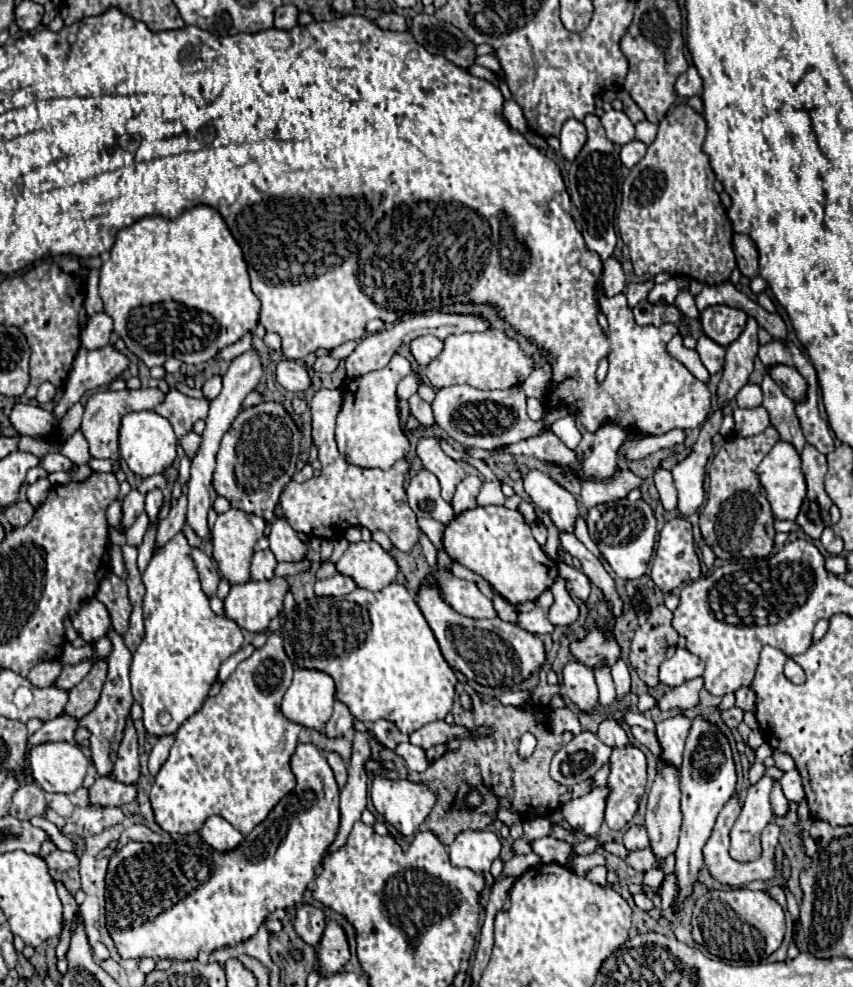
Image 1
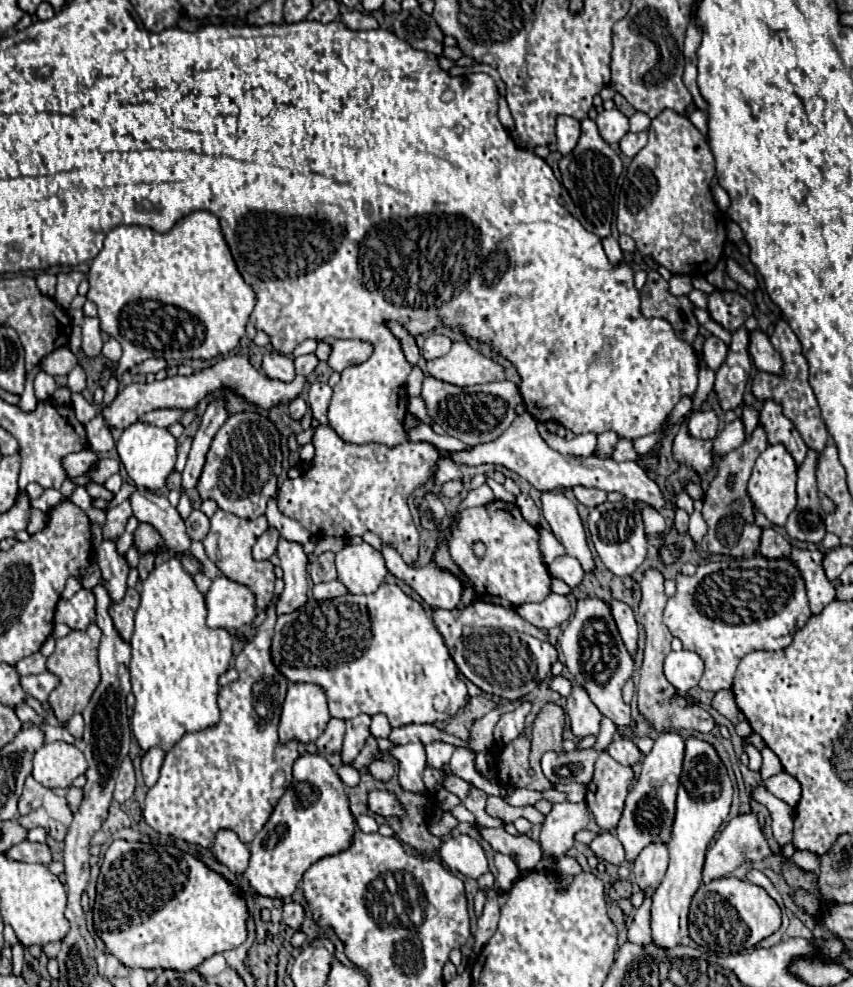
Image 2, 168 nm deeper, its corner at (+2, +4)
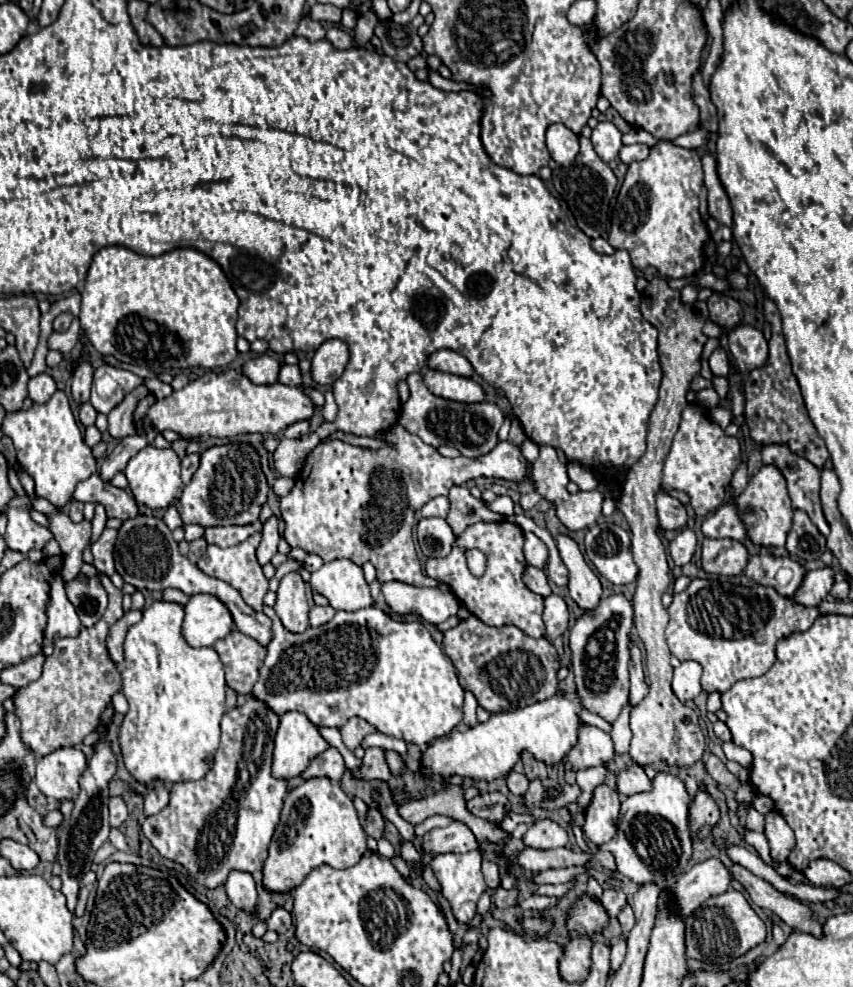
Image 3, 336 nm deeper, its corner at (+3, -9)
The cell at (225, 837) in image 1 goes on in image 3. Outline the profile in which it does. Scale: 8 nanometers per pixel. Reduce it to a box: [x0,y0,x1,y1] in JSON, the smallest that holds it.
[224,871,256,911]

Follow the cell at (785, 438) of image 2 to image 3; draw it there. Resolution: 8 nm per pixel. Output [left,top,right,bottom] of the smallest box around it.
[762,445,830,535]

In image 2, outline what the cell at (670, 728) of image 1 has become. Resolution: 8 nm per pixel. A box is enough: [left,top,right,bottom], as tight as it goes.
[617,732,685,862]

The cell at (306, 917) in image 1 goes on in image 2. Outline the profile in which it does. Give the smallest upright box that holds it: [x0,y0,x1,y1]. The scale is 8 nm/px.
[281,900,305,930]

